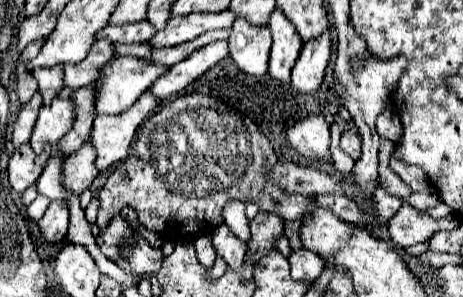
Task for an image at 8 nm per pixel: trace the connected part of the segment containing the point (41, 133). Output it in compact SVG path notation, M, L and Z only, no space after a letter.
M56 97L52 105L42 105L38 121L34 125L34 133L30 139L30 145L36 153L42 153L44 145L56 145L68 129L72 129L72 121L76 119L76 113L72 109L70 99Z

